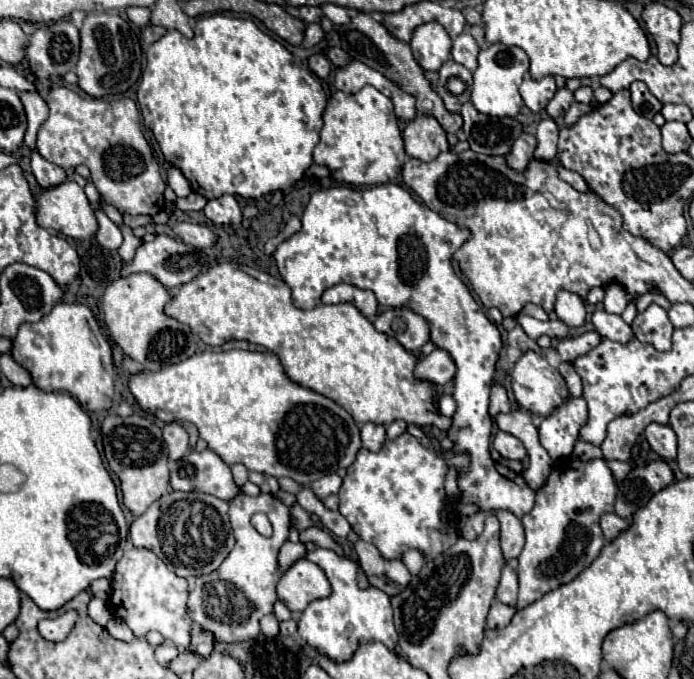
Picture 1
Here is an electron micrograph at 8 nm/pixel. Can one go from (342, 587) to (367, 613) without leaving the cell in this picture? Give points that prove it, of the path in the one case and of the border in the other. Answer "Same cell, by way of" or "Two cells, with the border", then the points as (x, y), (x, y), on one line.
Same cell, by way of (353, 601)

